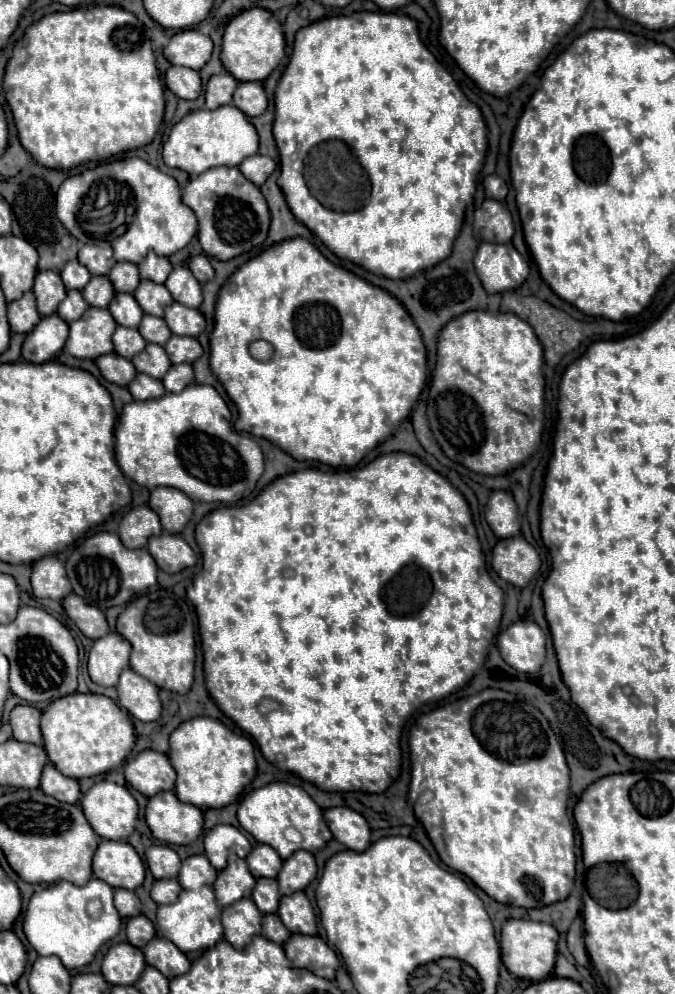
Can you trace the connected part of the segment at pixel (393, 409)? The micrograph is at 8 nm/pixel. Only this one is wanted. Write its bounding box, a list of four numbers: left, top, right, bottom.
[210,238,426,466]

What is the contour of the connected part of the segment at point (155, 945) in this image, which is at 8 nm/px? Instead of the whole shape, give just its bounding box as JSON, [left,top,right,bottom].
[144,938,190,978]

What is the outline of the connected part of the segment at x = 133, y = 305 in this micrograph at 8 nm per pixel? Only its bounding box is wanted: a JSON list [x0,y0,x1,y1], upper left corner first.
[108,294,144,328]

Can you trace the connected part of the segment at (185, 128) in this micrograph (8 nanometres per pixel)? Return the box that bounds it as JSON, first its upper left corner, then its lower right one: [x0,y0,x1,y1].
[164,106,258,176]

